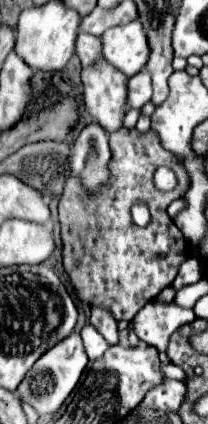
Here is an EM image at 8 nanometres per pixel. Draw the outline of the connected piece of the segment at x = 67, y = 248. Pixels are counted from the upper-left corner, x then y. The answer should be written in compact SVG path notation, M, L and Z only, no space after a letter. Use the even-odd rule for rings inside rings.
M121 128L117 132L109 134L109 146L111 146L111 160L109 160L109 180L107 184L103 184L99 190L89 192L87 188L83 188L81 178L79 176L71 176L67 182L67 192L61 196L61 204L59 204L59 218L61 218L61 254L63 254L63 268L69 274L69 280L79 296L81 302L89 304L89 306L103 306L105 310L109 310L113 314L115 320L133 320L135 314L165 288L171 286L171 282L177 276L179 266L189 258L189 242L187 238L181 234L181 230L173 224L173 220L167 214L167 206L185 196L185 192L189 190L189 174L185 170L185 166L181 164L179 158L175 158L175 154L167 152L155 130L149 132L137 132L137 128ZM159 166L169 166L173 168L175 176L177 176L177 188L171 192L159 192L153 184L153 174ZM145 200L149 204L151 210L151 224L147 228L139 228L137 224L133 224L131 220L131 212L129 208L133 206L133 202ZM157 254L165 254L161 260L157 258Z

